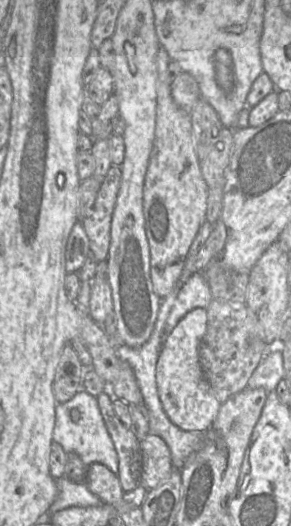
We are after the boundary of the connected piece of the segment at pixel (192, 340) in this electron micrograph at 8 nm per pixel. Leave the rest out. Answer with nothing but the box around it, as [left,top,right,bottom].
[156,308,222,432]

